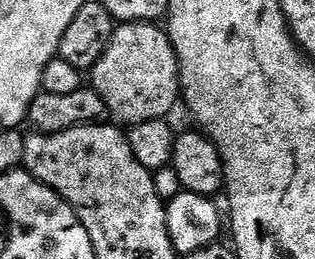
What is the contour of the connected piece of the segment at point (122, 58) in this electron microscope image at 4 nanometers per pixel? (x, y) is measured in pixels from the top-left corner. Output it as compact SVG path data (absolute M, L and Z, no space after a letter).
M122 23L117 26L114 33L114 38L110 42L109 48L106 49L106 54L101 58L101 60L94 65L92 70L92 76L94 76L94 81L92 81L92 88L96 90L99 95L101 95L106 100L107 108L111 114L115 113L119 117L117 120L130 121L131 126L142 125L145 121L160 121L169 118L170 112L174 109L174 104L179 104L180 101L180 78L178 75L178 57L174 54L174 44L170 42L170 34L165 28L159 27L154 23Z

